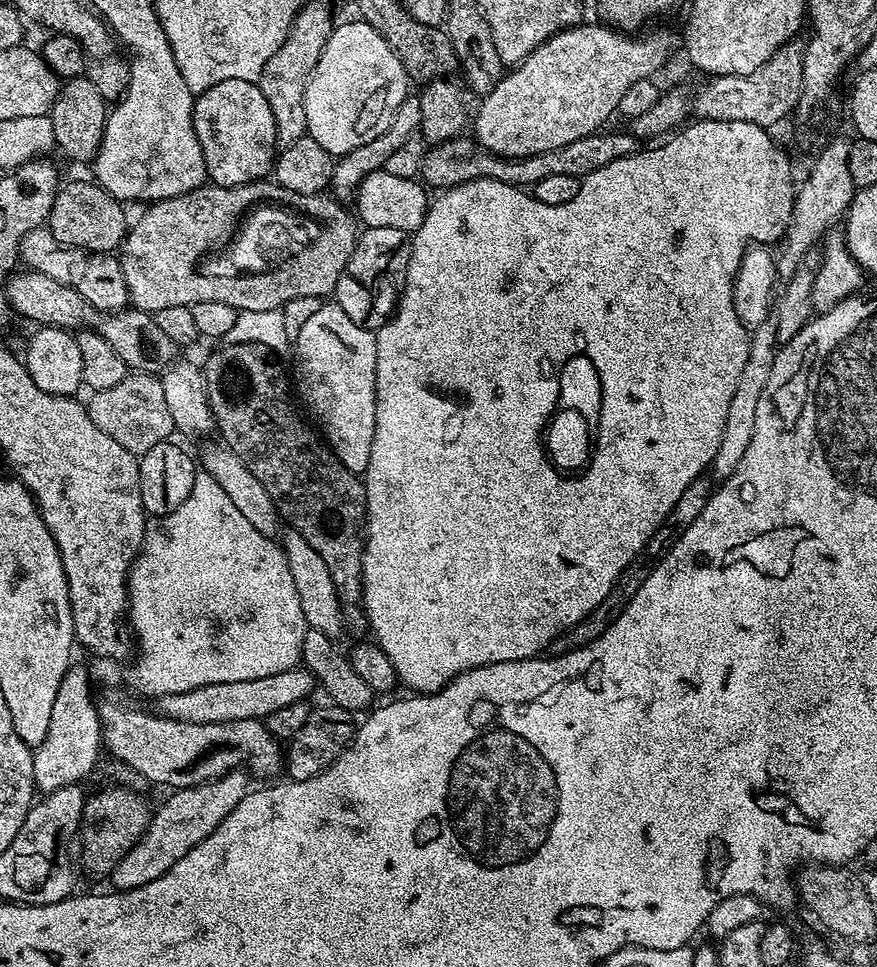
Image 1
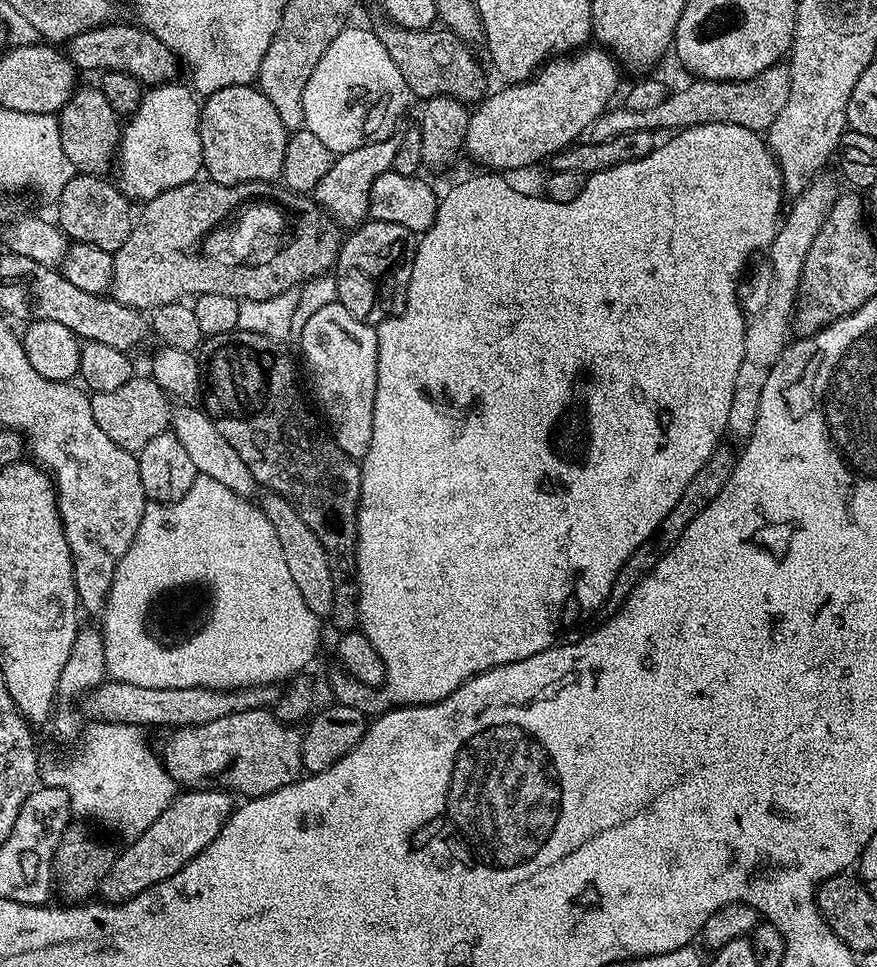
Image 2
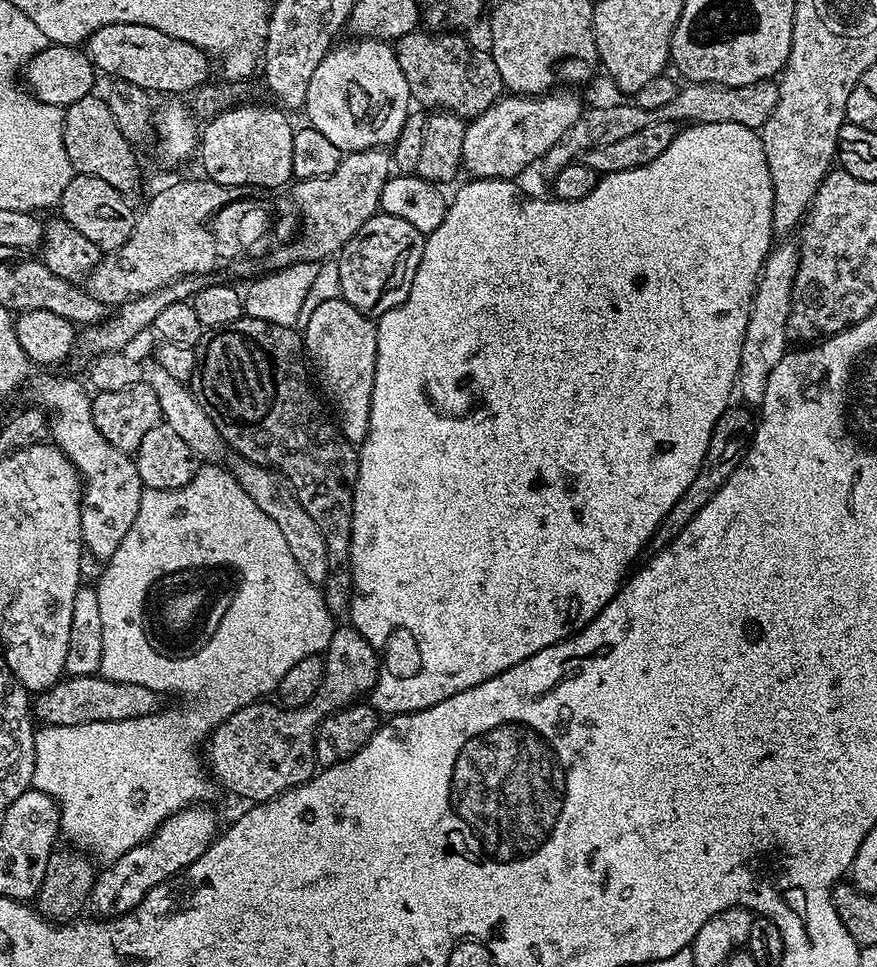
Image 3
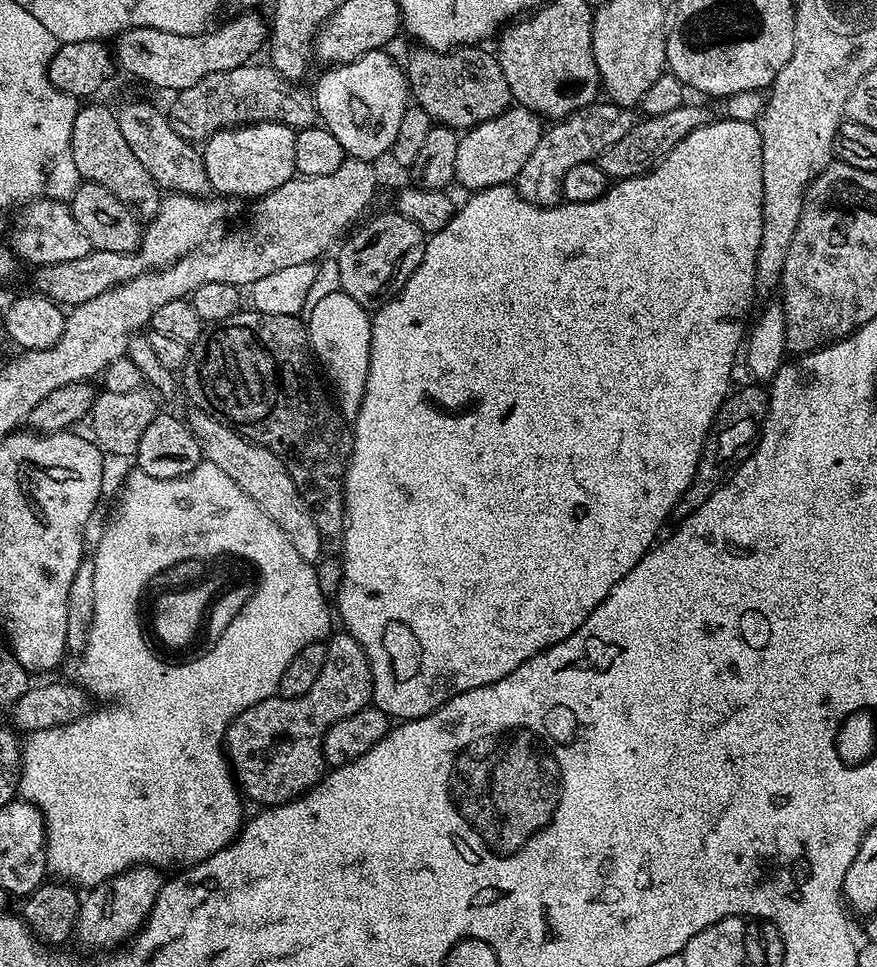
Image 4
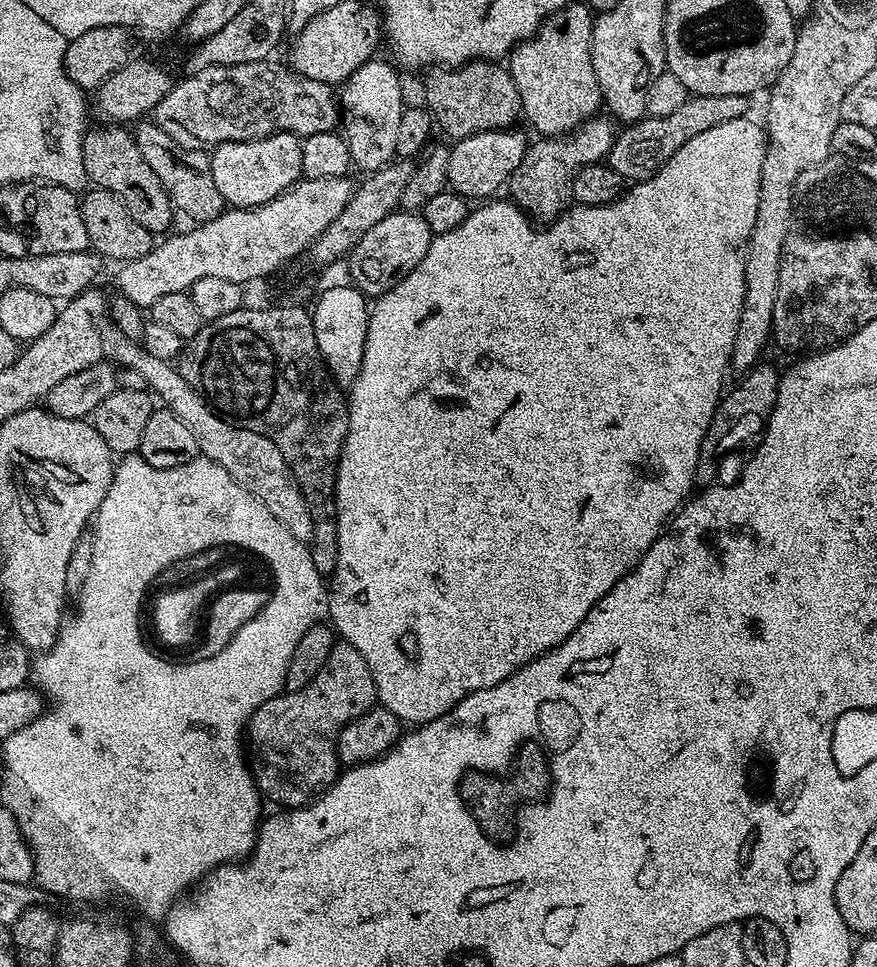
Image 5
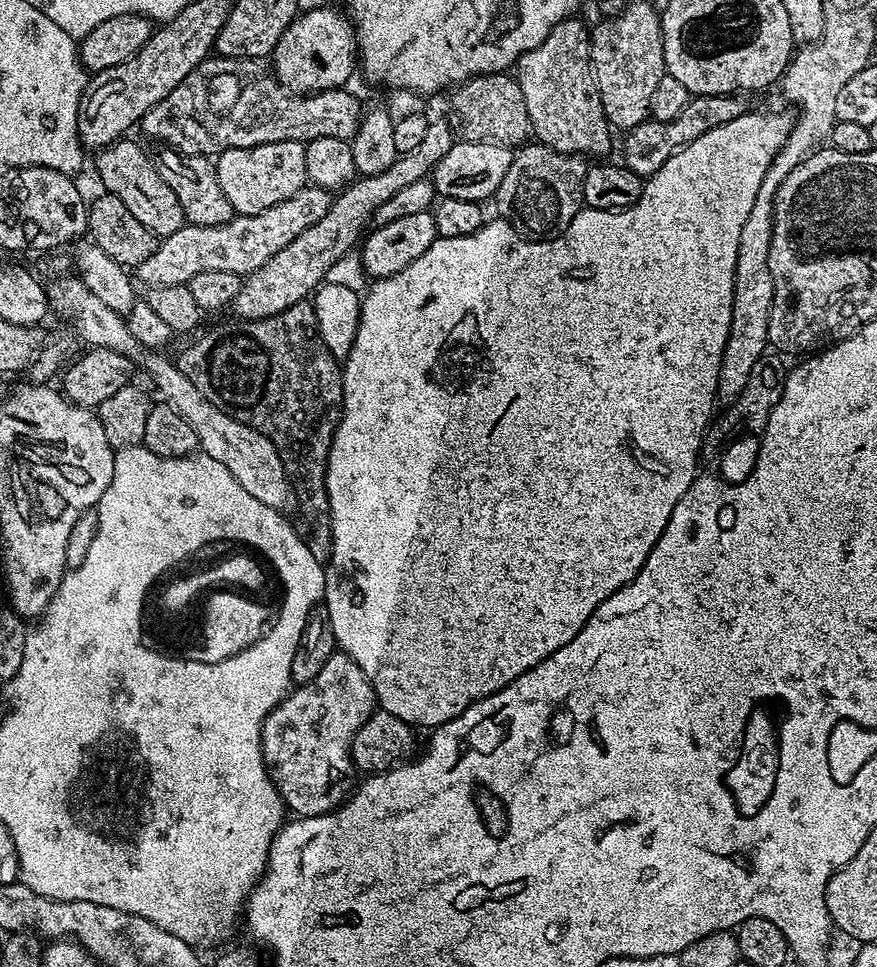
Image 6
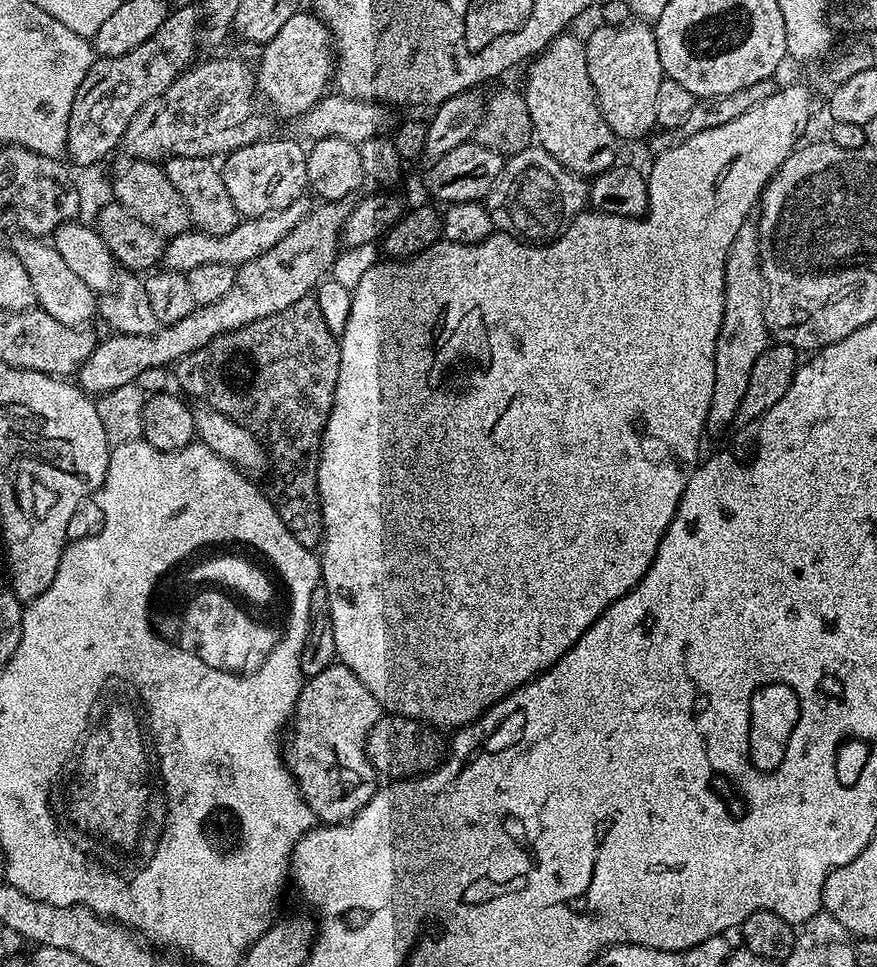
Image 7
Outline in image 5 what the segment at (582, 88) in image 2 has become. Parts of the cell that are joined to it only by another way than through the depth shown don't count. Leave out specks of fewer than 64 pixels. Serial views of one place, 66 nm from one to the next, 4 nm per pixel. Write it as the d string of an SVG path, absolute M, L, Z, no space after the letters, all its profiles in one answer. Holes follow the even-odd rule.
M515 127L499 128L493 132L479 132L455 141L448 154L448 188L465 198L495 197L499 193L496 191L499 188L501 191L511 180L514 170L518 170L530 147L530 140L516 131Z

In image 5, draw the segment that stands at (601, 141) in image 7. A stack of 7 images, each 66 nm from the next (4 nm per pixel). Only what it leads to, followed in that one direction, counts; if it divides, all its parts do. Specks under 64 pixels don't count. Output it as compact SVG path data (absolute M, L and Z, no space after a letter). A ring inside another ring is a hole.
M569 2L553 16L548 16L540 29L528 40L516 45L506 60L508 73L514 78L514 86L518 86L518 98L523 119L529 120L540 131L544 138L567 136L575 132L582 124L588 123L601 111L600 87L594 74L592 61L592 21L594 13L587 3Z

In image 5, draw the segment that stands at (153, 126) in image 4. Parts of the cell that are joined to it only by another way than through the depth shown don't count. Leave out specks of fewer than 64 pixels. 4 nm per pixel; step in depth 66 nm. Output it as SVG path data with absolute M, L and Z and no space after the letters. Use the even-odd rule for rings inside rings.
M154 122L137 123L134 135L138 142L138 150L142 150L142 158L146 158L150 170L158 174L158 182L166 186L166 194L172 199L177 213L185 212L192 222L203 222L218 218L226 211L222 193L214 183L214 170L207 151L198 148L180 148L178 142L174 142L174 138L170 138L170 134L166 134L166 130L162 130Z

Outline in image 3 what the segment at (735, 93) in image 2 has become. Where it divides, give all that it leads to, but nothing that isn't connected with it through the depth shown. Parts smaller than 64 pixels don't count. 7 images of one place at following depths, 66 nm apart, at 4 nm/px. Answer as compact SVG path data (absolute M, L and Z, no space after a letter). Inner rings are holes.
M772 80L754 82L750 86L722 86L721 84L694 84L685 83L676 93L676 97L666 106L658 106L658 110L642 110L635 102L628 104L608 104L605 108L588 108L581 111L578 122L550 146L542 167L548 174L562 170L562 166L573 163L583 157L586 150L597 148L606 142L618 142L618 138L626 138L626 134L635 134L636 131L650 126L650 122L687 122L694 124L717 124L718 122L734 122L747 128L763 129L764 123L774 114L774 106L778 102L778 87Z

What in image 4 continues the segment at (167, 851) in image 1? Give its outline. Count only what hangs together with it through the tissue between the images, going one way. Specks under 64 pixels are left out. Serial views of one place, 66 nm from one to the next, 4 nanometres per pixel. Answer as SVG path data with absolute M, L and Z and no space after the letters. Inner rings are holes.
M137 866L127 868L114 878L87 889L80 902L75 939L80 939L88 948L108 948L104 950L127 945L128 941L144 927L164 881L161 869L155 866Z

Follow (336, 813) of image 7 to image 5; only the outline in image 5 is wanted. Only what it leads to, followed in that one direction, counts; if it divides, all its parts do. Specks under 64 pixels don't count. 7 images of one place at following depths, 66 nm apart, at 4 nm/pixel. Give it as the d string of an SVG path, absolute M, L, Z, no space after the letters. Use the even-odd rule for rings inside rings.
M336 642L330 650L330 658L326 658L326 666L314 674L314 682L310 682L310 686L302 686L302 690L284 692L262 702L246 725L246 748L250 753L252 779L260 789L261 797L265 801L285 804L283 807L291 810L309 803L329 788L342 771L340 759L336 757L336 735L345 724L371 710L377 700L374 678L370 674L370 666L366 666L366 658L362 658L352 644Z

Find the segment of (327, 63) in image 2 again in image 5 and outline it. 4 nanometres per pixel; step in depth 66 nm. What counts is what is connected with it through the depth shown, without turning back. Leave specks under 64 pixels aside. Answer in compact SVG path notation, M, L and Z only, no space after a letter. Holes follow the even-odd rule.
M378 61L364 63L340 90L342 134L351 152L353 165L370 174L387 167L395 159L395 138L404 109L399 71L391 63Z

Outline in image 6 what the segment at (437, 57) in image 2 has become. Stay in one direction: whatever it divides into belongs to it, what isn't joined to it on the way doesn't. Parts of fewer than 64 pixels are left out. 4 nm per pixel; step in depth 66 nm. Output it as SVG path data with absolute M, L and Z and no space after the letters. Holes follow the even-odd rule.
M491 72L485 76L475 76L457 84L451 89L452 108L460 119L458 132L465 140L488 140L491 144L501 144L513 150L519 149L529 139L532 123L526 114L526 98L522 98L522 86L518 86L515 75L508 72Z

